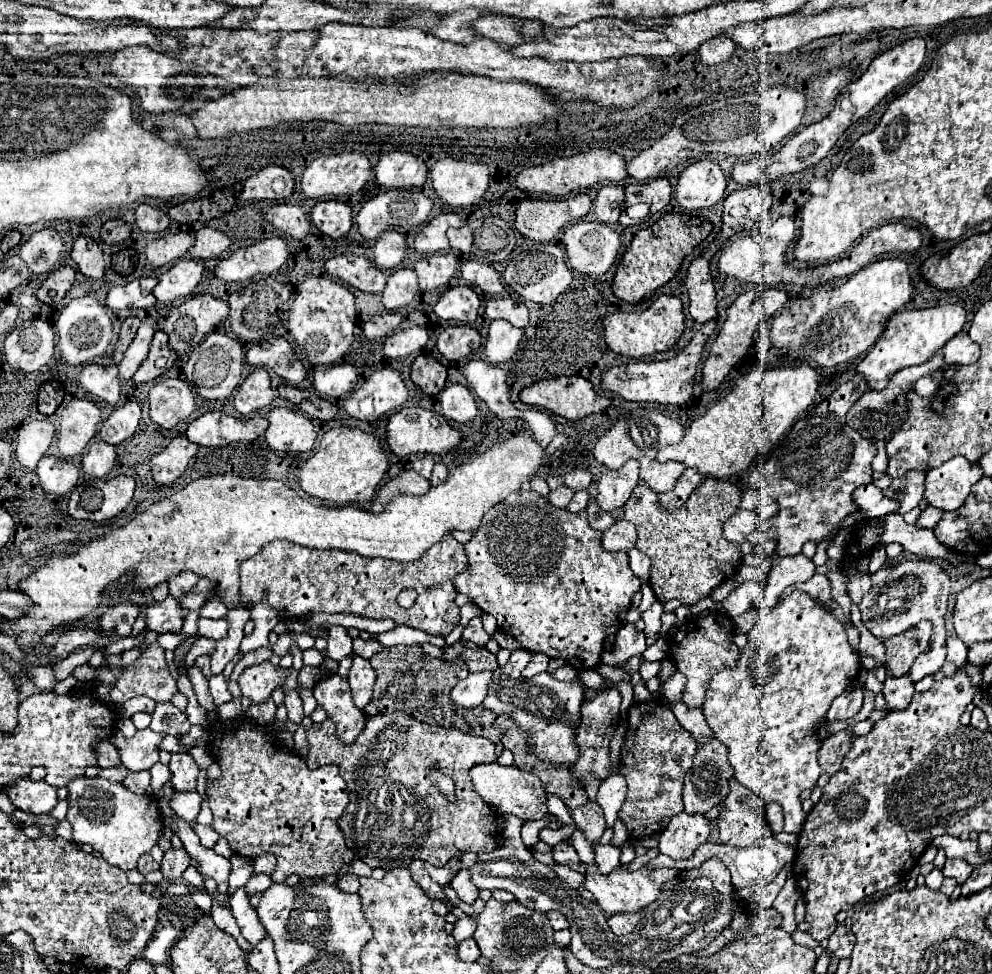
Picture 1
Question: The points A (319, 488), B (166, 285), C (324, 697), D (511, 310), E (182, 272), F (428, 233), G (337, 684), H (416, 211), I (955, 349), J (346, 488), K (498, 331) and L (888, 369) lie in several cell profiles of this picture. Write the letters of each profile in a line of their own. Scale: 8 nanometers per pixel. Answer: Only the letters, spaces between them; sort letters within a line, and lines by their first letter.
A J
B E
C G
D
F
H
I
K
L

